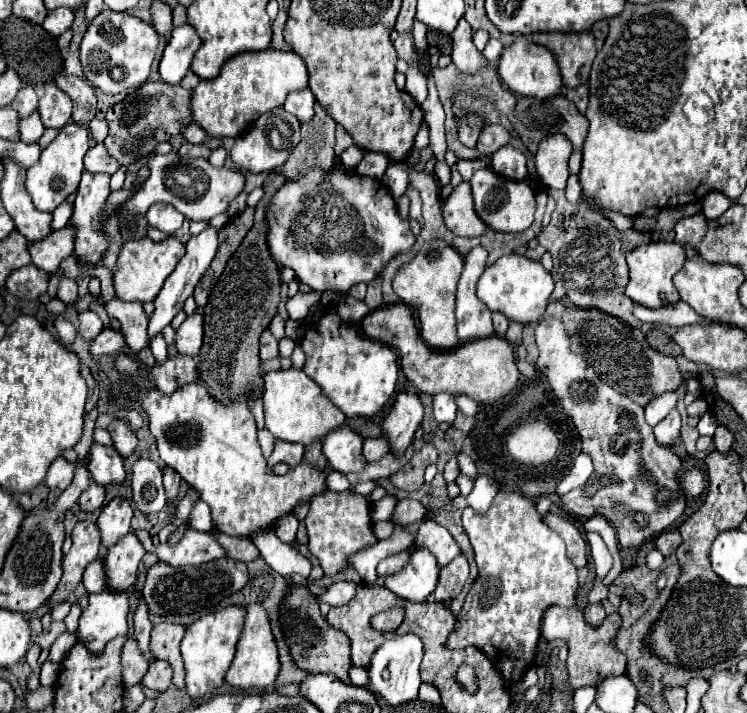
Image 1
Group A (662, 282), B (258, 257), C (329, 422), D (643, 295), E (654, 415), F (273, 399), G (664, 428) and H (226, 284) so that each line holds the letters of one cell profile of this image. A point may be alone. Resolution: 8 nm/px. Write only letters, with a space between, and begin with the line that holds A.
A D
B H
C F
E
G

